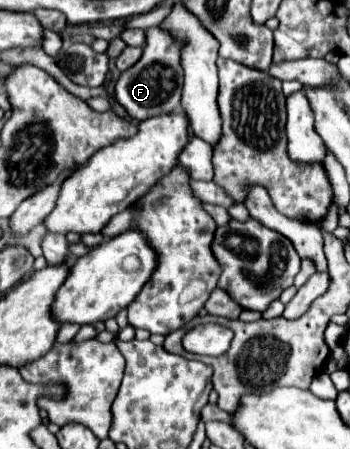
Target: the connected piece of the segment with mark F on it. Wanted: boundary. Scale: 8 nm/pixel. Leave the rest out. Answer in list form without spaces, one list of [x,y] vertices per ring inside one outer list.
[[[160,28],[146,30],[146,46],[142,58],[120,74],[116,82],[116,100],[128,110],[136,120],[146,120],[158,114],[180,110],[180,92],[182,92],[182,68],[180,68],[180,44]]]

